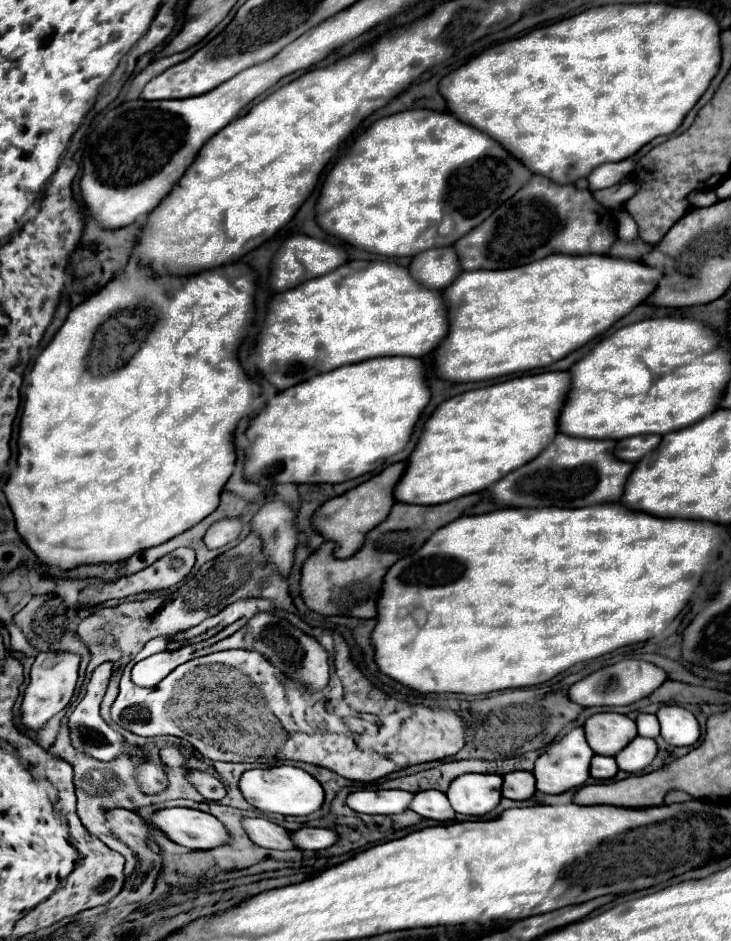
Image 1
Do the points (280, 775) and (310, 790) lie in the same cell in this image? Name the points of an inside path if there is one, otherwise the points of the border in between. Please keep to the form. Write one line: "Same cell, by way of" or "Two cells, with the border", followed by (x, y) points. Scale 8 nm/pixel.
Same cell, by way of (295, 776)

